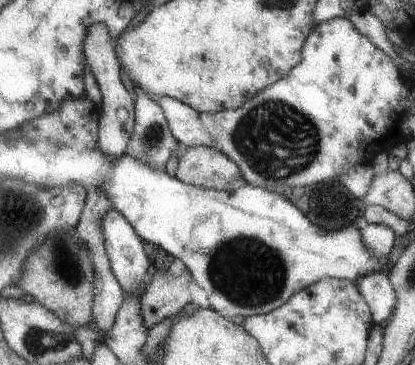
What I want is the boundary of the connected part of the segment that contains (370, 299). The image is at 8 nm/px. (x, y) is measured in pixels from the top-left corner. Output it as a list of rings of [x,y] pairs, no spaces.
[[[370,272],[355,282],[374,312],[375,324],[384,325],[396,308],[396,292],[386,272]]]

